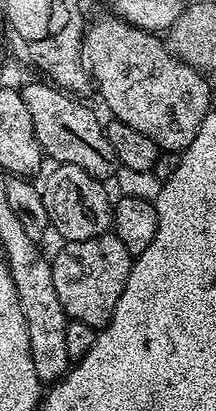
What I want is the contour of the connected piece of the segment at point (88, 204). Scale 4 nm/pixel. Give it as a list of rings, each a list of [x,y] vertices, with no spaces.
[[[61,163],[50,169],[51,176],[41,183],[41,192],[48,221],[53,231],[60,235],[60,240],[72,243],[108,234],[113,227],[113,199],[107,196],[103,188],[106,186],[85,173],[85,169],[77,169],[77,165]]]

